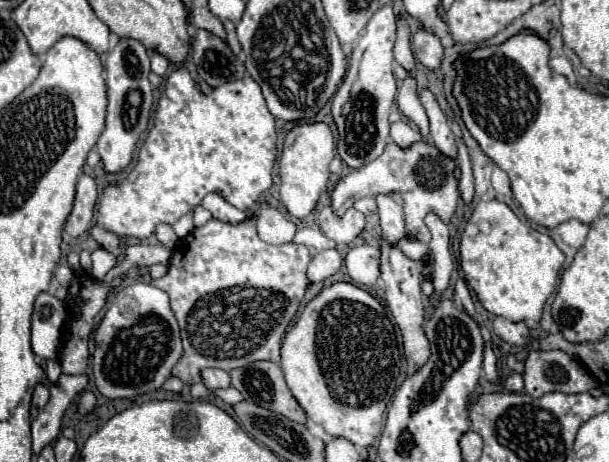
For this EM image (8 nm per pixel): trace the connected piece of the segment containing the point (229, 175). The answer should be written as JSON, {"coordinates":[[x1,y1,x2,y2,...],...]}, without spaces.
{"coordinates":[[177,67,169,77,161,93,155,125,149,131,147,141,139,151,135,169,119,185,105,189,99,201,97,223,107,231,123,237,149,237,159,223,175,223,179,217,189,213,207,193,219,191,221,197,237,207,239,211,253,211,261,195,273,185,273,163,277,157,277,131,275,117,269,113,259,83,253,77,245,77,233,83,215,87,213,93,205,95,199,91,185,67]]}

